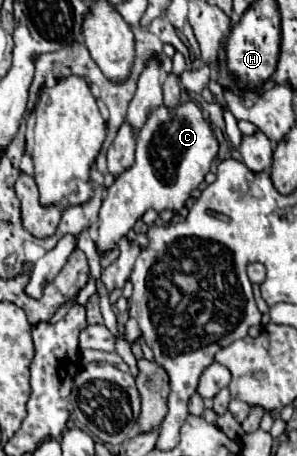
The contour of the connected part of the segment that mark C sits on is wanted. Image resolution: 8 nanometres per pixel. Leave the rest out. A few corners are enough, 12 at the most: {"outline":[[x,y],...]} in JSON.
{"outline":[[195,101],[151,111],[101,205],[99,255],[183,209],[219,141]]}

